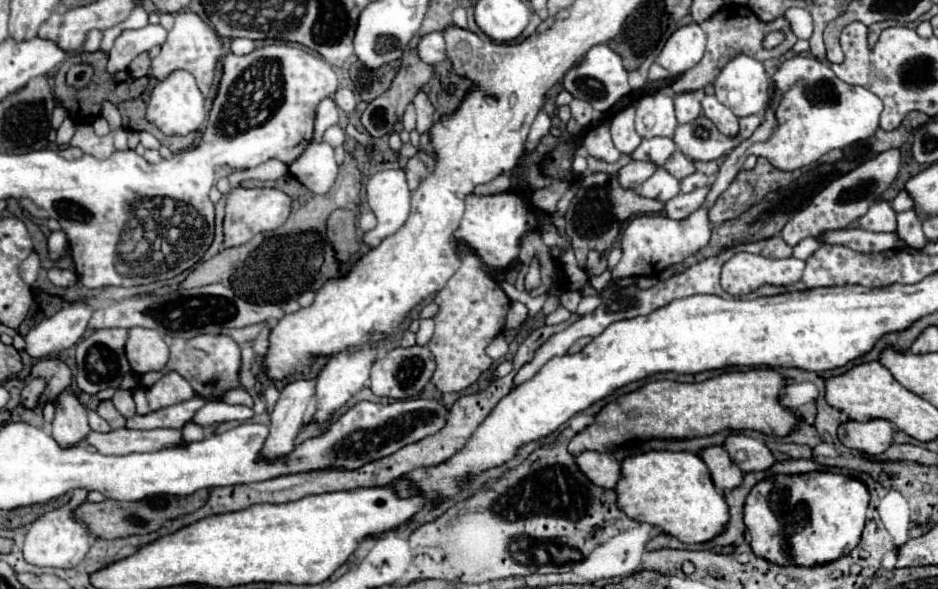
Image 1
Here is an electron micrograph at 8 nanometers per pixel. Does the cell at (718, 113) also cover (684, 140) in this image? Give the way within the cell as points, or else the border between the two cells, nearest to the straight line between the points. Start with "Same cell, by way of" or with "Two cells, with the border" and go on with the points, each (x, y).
Two cells, with the border (704, 116), (709, 118), (724, 136), (729, 137), (734, 137), (738, 134), (739, 119)

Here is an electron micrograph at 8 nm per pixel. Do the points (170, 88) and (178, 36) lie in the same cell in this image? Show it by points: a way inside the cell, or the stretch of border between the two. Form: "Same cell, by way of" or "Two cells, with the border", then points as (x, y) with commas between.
Two cells, with the border (154, 82), (165, 80), (176, 70), (185, 70), (194, 76), (199, 89), (205, 97)

